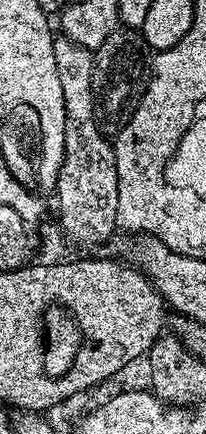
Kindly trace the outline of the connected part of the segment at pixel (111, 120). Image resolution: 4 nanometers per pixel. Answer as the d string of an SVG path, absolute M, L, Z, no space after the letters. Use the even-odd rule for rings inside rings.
M118 27L106 35L106 43L94 50L92 63L92 94L96 108L96 125L104 136L115 139L130 123L138 103L148 89L150 76L150 53L139 29Z

